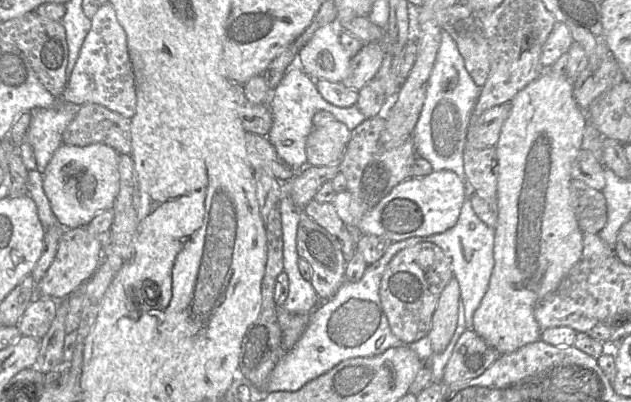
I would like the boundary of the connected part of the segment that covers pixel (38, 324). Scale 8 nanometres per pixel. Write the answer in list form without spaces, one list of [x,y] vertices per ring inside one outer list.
[[[34,297],[18,322],[21,335],[42,339],[48,332],[57,309],[58,301],[50,297]]]

